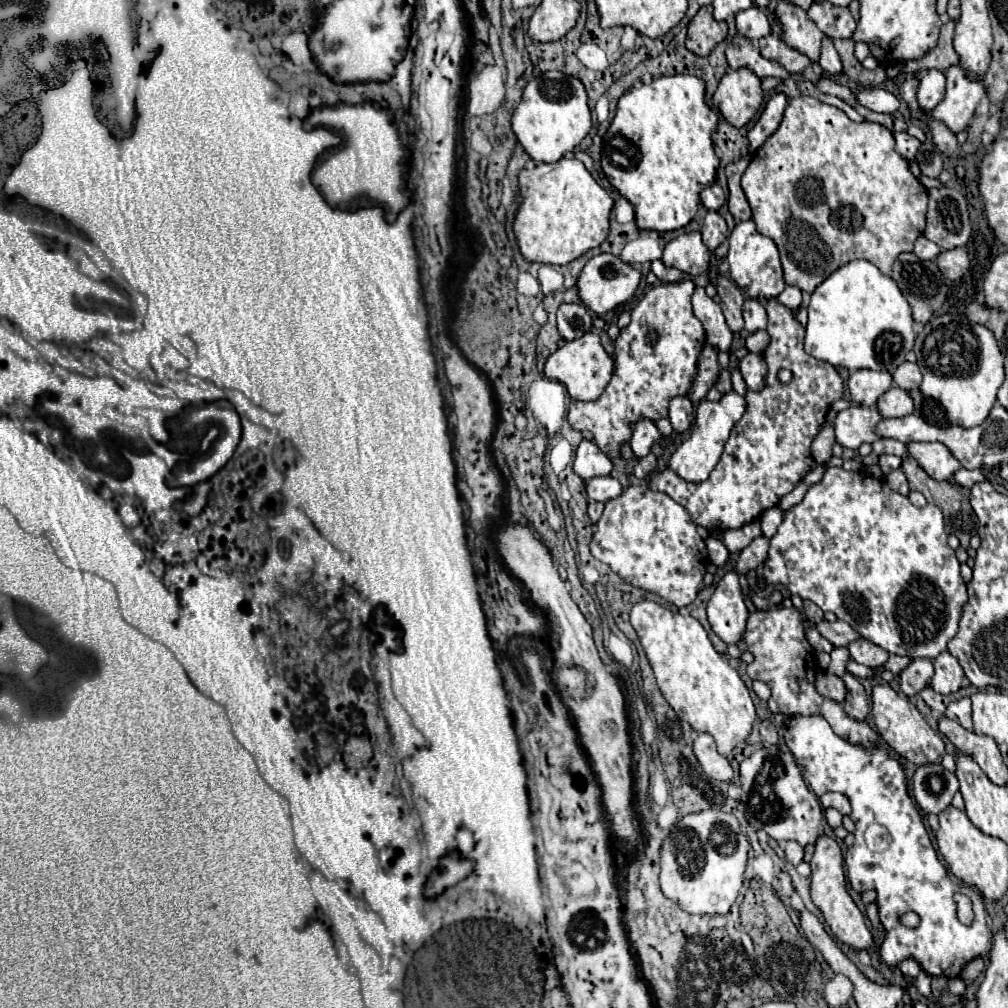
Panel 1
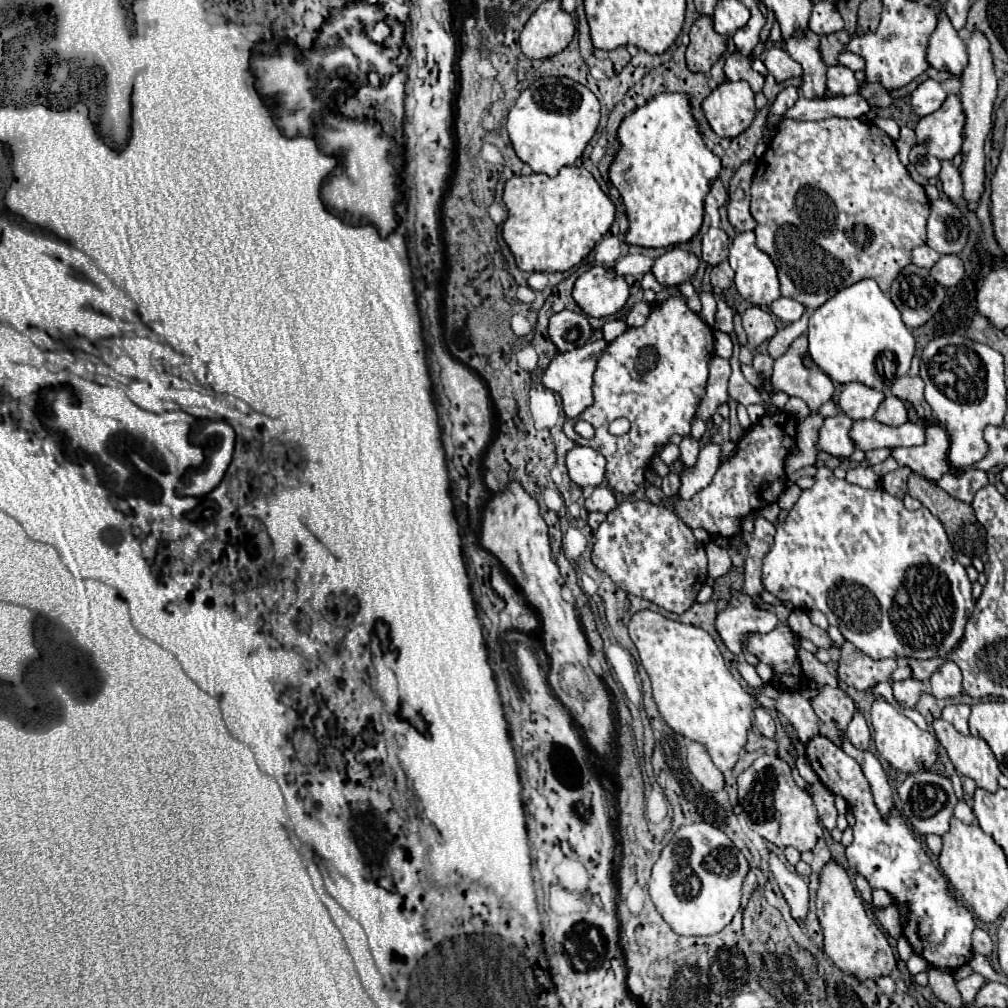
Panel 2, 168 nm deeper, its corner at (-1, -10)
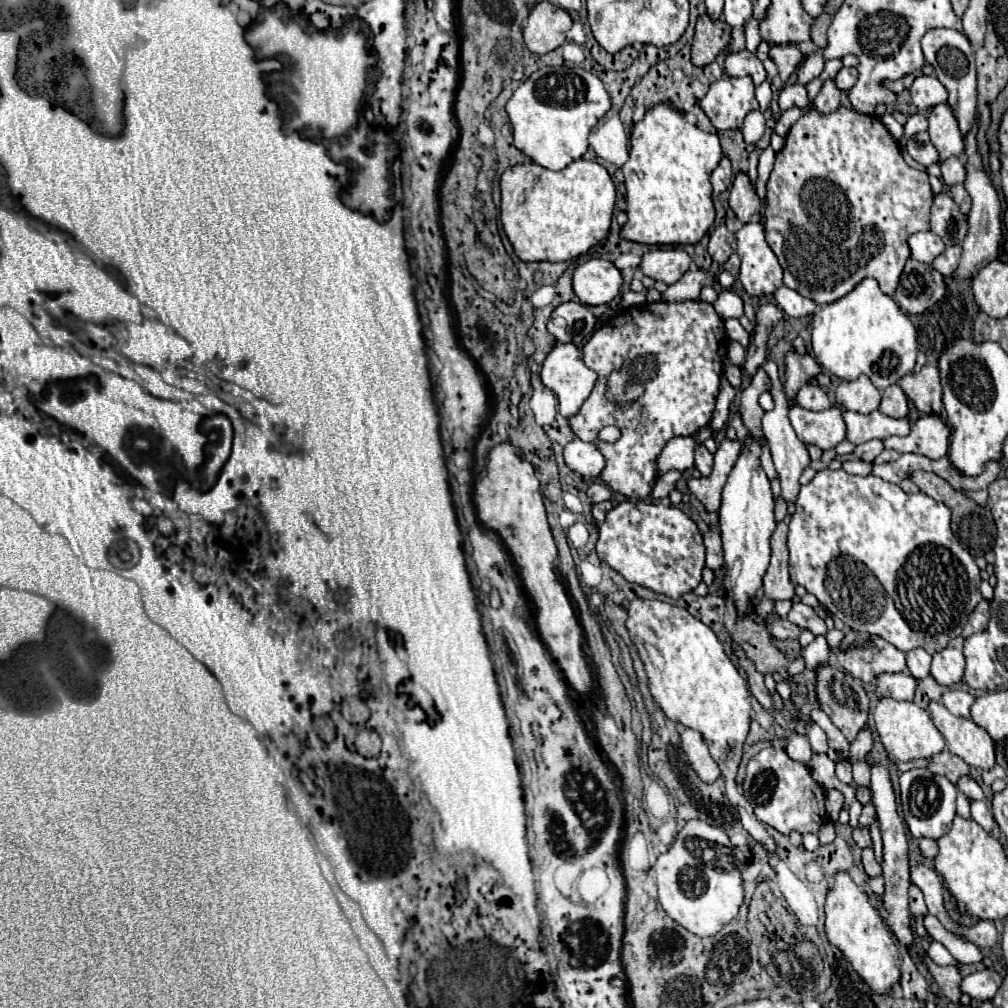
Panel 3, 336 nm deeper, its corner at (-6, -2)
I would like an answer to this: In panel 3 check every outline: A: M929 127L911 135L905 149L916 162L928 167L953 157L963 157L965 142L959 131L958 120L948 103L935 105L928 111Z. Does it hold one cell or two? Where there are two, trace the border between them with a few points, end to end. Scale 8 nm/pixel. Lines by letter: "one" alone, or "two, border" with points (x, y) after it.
A: two, border (927, 131), (929, 141), (937, 151), (939, 162)

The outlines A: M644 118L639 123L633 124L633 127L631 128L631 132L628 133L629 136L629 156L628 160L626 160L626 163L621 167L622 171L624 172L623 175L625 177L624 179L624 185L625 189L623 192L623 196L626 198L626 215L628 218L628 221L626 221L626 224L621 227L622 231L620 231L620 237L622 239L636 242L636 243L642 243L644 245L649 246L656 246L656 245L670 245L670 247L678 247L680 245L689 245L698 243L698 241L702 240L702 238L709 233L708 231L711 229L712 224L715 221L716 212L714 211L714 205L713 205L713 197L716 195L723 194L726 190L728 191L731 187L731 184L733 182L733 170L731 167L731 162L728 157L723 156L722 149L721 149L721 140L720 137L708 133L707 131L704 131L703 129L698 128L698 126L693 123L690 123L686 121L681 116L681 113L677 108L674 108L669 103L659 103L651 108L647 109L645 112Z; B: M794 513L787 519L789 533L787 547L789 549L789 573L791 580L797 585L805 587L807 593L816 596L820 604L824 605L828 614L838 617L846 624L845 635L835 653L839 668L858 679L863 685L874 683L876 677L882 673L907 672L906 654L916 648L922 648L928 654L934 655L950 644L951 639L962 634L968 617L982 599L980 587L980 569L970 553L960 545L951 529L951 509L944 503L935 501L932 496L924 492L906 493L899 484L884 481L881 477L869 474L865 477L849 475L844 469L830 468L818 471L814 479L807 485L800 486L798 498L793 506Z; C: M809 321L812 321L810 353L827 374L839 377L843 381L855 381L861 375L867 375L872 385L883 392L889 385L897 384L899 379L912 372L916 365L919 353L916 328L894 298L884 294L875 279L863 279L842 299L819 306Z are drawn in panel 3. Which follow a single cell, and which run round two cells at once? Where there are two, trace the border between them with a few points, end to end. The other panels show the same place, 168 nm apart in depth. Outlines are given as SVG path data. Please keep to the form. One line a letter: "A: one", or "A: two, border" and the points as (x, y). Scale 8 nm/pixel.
A: two, border (723, 156), (713, 168), (709, 177), (714, 195)
B: two, border (846, 627), (877, 634), (905, 654)
C: one

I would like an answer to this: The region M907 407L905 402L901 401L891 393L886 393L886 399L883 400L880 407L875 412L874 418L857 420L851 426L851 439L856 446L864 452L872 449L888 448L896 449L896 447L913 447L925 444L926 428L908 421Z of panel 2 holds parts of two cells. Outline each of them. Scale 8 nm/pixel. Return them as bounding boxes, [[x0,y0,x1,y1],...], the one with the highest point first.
[[874,393,908,427],[851,418,925,452]]

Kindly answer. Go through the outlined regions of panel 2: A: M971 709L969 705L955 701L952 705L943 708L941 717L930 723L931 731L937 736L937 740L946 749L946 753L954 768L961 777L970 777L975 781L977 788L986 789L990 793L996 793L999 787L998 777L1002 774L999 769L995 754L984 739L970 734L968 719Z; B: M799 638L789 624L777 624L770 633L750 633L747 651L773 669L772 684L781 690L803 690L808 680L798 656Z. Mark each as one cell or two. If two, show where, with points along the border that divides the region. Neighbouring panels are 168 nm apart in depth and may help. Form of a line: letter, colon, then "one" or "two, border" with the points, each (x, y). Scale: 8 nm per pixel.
A: two, border (940, 718), (949, 722), (963, 734), (970, 734)
B: one

